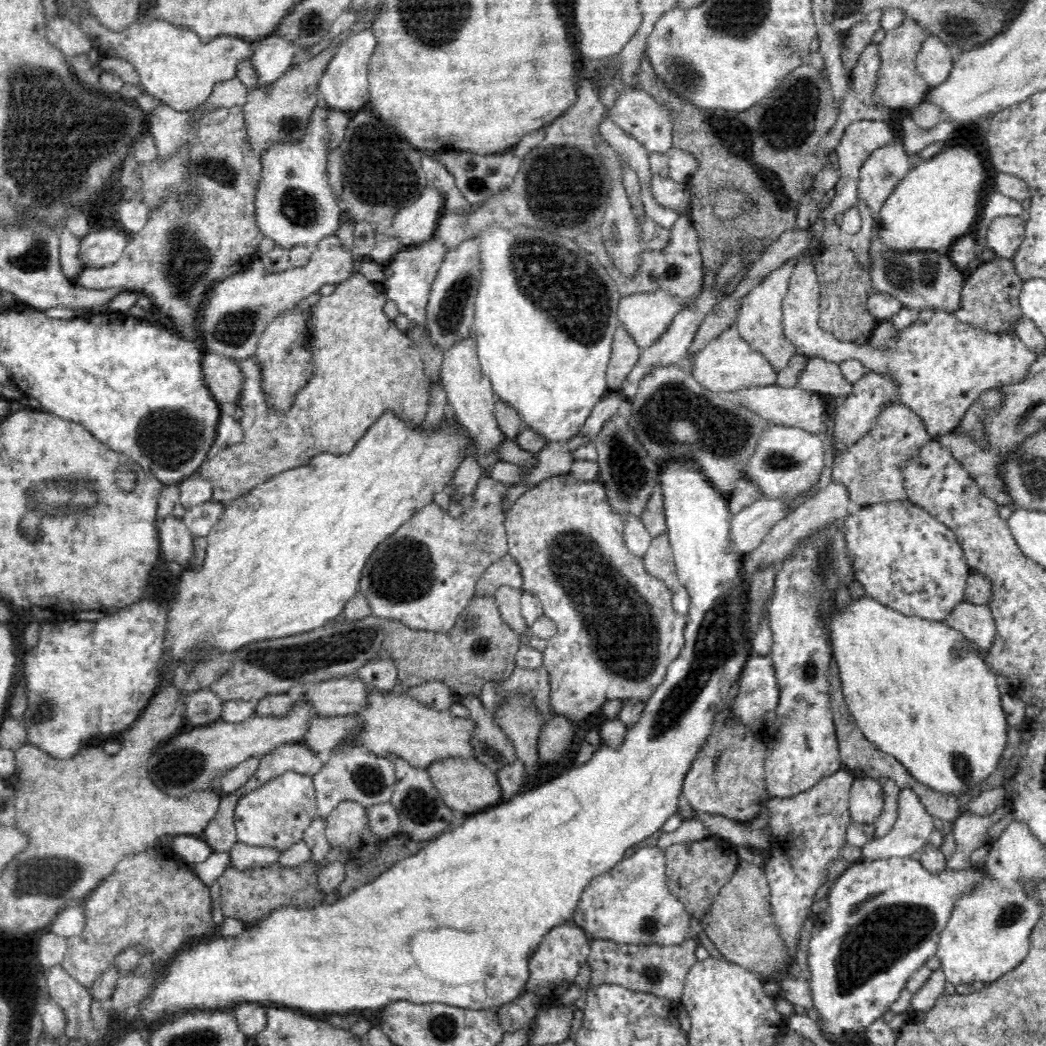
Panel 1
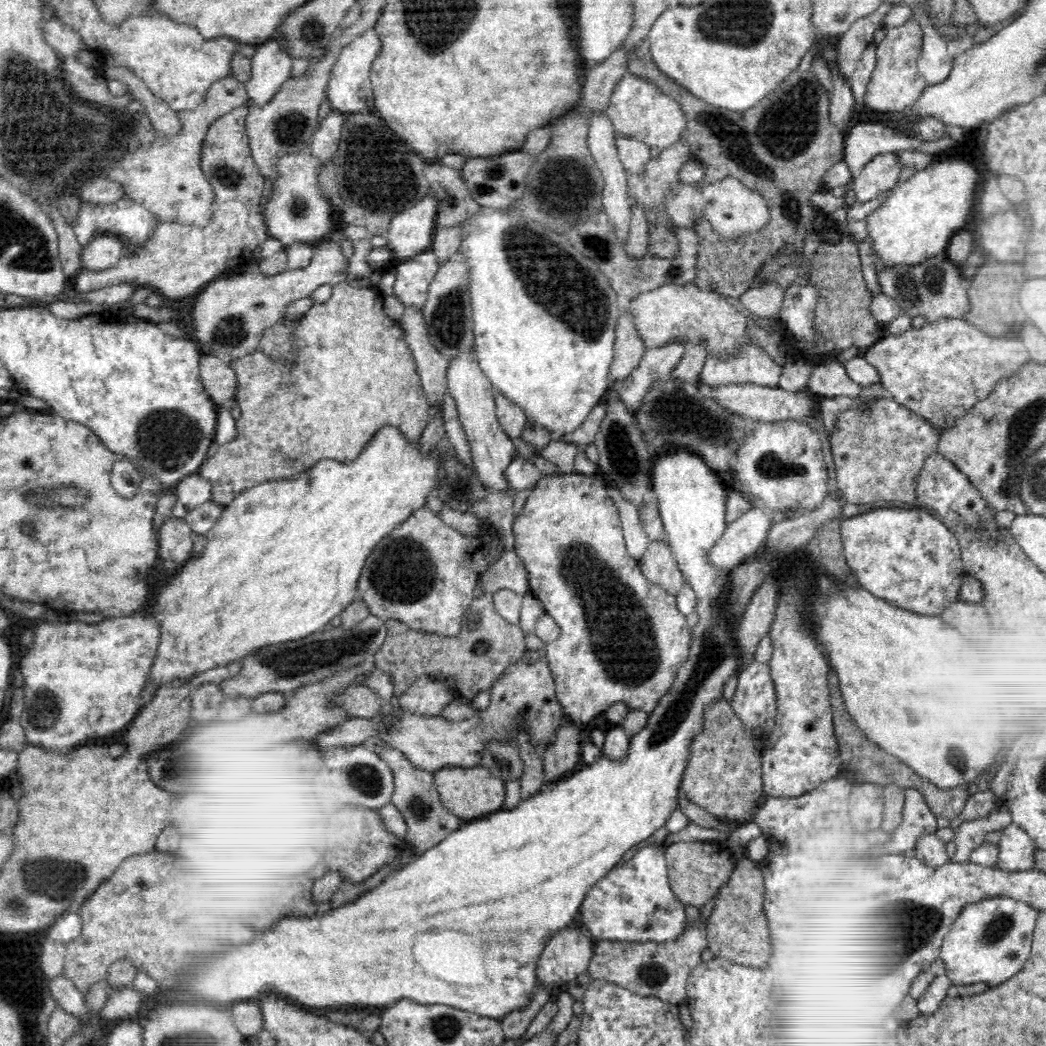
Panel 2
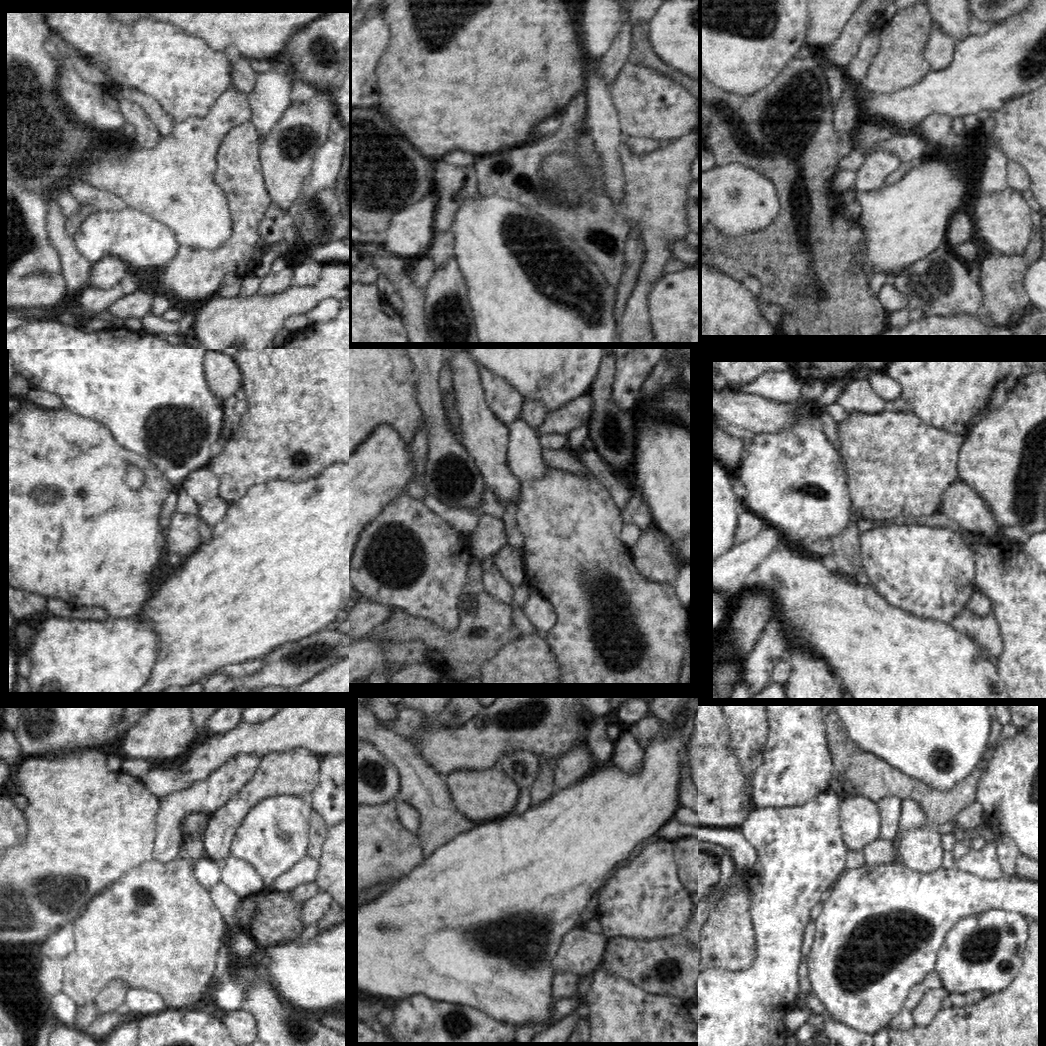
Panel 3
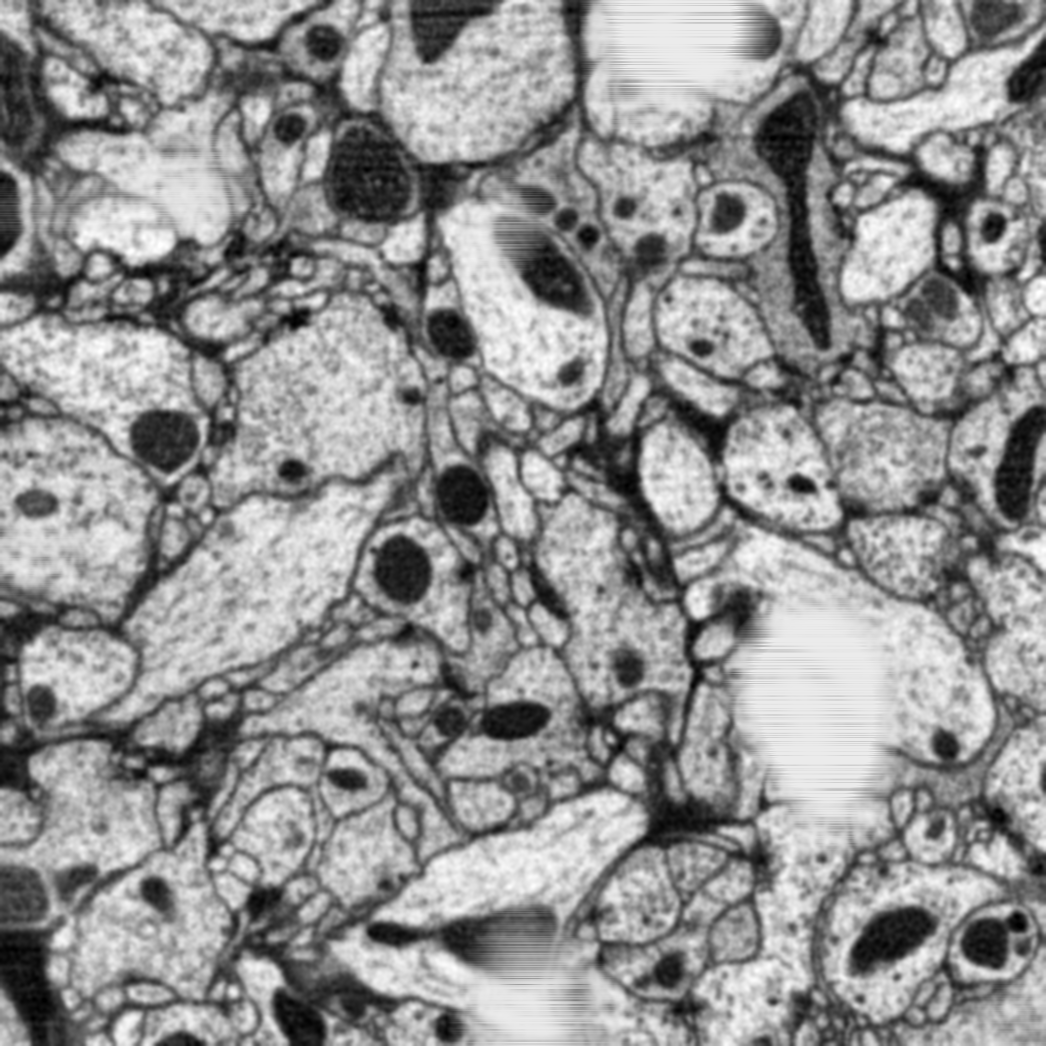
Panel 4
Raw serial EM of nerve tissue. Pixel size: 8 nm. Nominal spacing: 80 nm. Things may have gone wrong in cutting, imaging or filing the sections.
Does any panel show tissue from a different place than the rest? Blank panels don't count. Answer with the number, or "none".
none

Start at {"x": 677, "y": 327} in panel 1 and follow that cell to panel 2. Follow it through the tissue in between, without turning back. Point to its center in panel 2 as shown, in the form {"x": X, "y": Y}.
{"x": 657, "y": 362}

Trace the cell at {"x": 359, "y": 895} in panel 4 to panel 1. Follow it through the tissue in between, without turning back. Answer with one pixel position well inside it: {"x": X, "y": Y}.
{"x": 349, "y": 827}

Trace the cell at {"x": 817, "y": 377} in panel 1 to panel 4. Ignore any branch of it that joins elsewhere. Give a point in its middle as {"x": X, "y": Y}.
{"x": 854, "y": 384}

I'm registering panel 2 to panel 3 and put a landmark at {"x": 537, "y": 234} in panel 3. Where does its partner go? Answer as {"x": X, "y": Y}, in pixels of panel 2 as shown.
{"x": 535, "y": 241}

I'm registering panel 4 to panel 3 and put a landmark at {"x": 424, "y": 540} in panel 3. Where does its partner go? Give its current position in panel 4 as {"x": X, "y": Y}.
{"x": 431, "y": 555}

